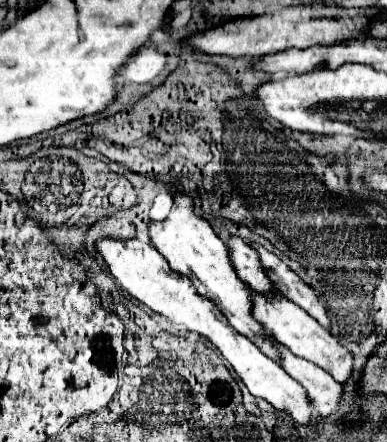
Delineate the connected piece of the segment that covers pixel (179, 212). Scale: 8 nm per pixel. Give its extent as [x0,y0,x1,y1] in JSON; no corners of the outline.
[148,188,278,360]

